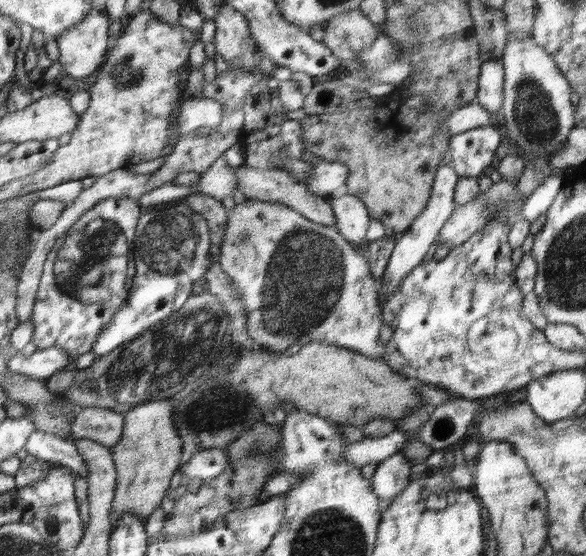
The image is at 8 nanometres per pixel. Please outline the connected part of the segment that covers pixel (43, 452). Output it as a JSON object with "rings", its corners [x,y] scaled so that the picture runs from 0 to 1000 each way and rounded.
{"rings":[[[60,775],[49,784],[41,806],[48,817],[121,842],[126,851],[142,854],[143,860],[152,851],[123,791],[104,790],[90,779]]]}

